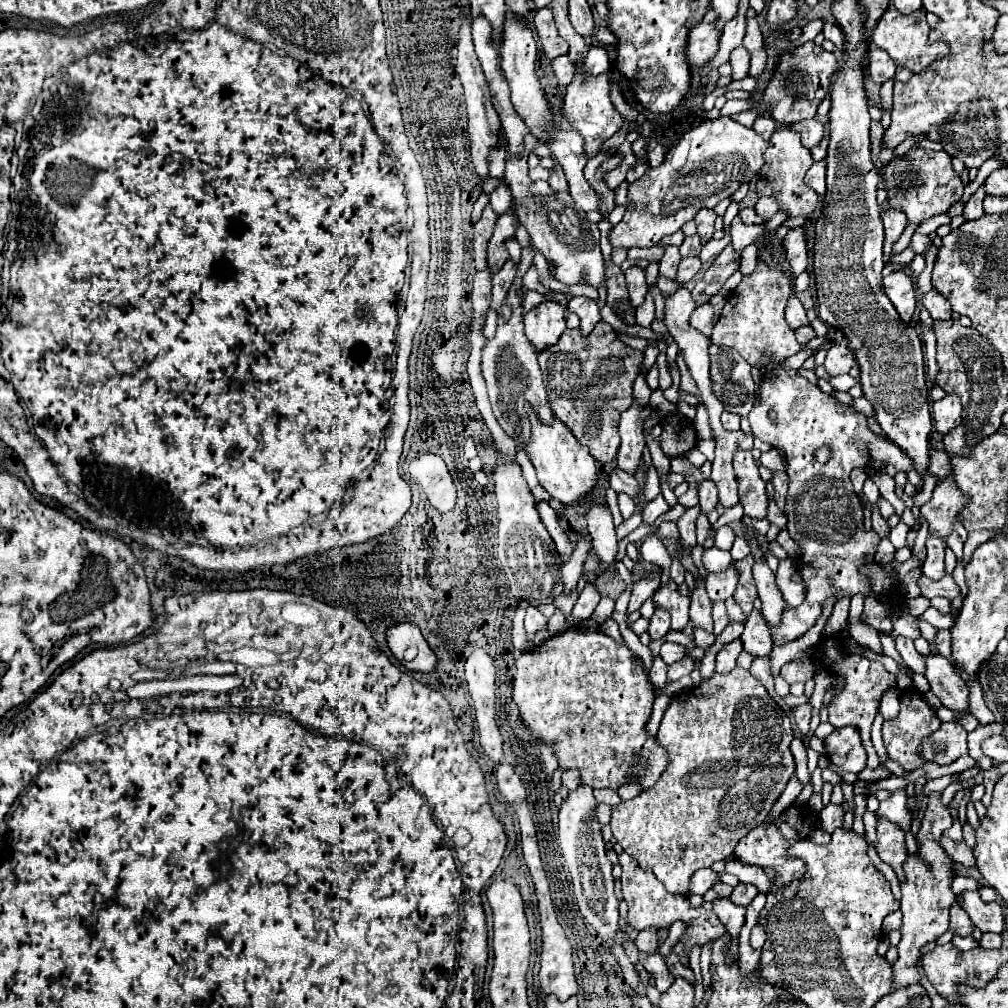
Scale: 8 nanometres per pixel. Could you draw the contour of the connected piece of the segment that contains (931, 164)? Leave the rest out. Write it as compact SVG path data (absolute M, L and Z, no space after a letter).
M911 147L911 151L903 159L889 161L881 179L889 193L889 205L905 211L909 223L921 223L933 215L947 213L949 207L963 195L961 177L953 171L951 159L945 151Z

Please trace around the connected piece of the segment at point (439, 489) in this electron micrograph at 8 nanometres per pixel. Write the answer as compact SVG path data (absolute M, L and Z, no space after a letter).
M425 453L411 461L409 465L411 479L425 491L429 503L445 513L455 505L455 485L445 467L445 461L439 455Z

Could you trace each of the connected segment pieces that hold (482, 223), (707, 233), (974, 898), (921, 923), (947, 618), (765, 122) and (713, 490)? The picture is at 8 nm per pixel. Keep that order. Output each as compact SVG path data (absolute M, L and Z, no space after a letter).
M487 205L483 209L481 219L473 225L473 255L475 255L473 259L477 271L487 269L487 243L493 233L495 221L497 221L497 213L491 209L491 205Z
M701 209L695 217L697 223L697 233L701 237L701 243L705 245L713 237L713 221L715 221L715 211L713 209Z
M965 891L963 893L963 909L969 913L971 921L983 931L983 933L1003 933L1003 907L993 903L983 903L977 891Z
M929 793L929 803L921 821L921 831L917 835L917 843L919 843L919 853L921 857L909 857L905 861L905 877L907 881L901 883L901 911L903 911L903 925L901 925L901 941L899 941L899 959L893 963L893 989L903 989L915 983L921 983L921 975L917 971L917 961L921 959L921 947L927 945L929 941L935 941L939 935L943 935L949 929L949 905L955 903L955 895L951 891L951 861L947 857L947 853L941 849L939 845L939 837L945 829L949 829L953 825L951 821L951 813L949 809L941 803L941 793Z
M930 606L927 611L922 615L922 618L929 622L936 629L950 629L954 621L949 614L943 614L935 609L933 606Z
M763 115L763 117L759 117L759 119L755 121L753 131L757 131L765 141L769 141L769 137L771 137L773 131L775 131L775 121L773 121L769 115Z
M711 479L701 481L701 485L699 485L699 505L701 505L701 511L703 513L713 511L717 507L717 503L719 503L717 485L713 485Z

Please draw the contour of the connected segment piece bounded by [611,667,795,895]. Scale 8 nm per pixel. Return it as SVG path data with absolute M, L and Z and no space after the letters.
M735 667L729 675L719 675L719 673L715 673L709 681L701 683L699 687L675 695L675 697L671 699L669 709L665 711L665 717L663 717L661 727L659 727L659 733L657 733L657 741L667 749L667 753L669 753L669 757L671 757L671 763L669 763L669 767L663 771L661 779L655 783L653 789L643 791L643 793L639 793L635 799L631 799L631 801L621 801L619 805L613 807L611 831L613 831L615 841L623 847L623 851L625 851L627 855L635 857L635 859L641 863L643 869L651 869L651 871L655 873L655 877L665 885L665 889L667 889L669 893L689 895L689 881L691 881L691 875L693 875L697 869L711 867L715 861L723 861L723 859L731 857L731 855L733 855L733 849L735 849L735 845L741 841L741 837L745 837L751 829L759 827L759 825L765 821L765 817L769 815L773 803L775 803L777 797L785 791L789 777L795 773L795 761L793 761L793 755L791 755L791 751L789 751L791 739L793 739L793 727L791 727L789 715L773 701L773 697L765 691L765 687L763 687L747 669Z

